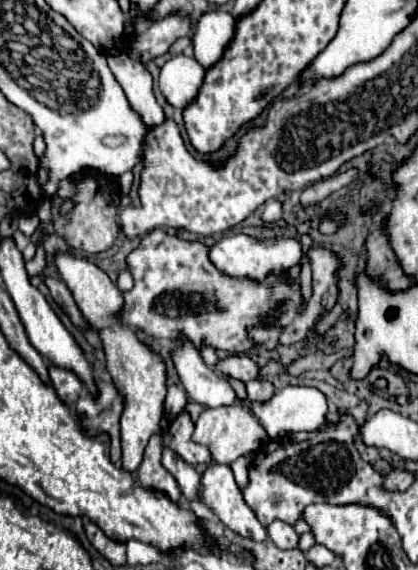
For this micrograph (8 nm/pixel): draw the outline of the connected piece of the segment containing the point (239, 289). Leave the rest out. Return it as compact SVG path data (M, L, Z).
M160 228L148 232L140 246L128 254L126 262L128 268L134 276L134 288L130 292L124 292L124 310L120 312L120 320L122 324L142 330L154 338L168 338L168 340L190 340L198 350L202 350L202 346L212 346L214 350L226 350L230 354L242 354L254 348L254 340L248 336L250 328L268 328L270 324L264 324L264 318L270 316L270 312L276 308L280 310L278 320L274 322L274 326L278 326L280 332L280 344L296 344L300 340L306 338L306 334L320 322L320 318L324 314L328 314L334 304L338 302L338 272L342 270L342 260L336 252L322 248L322 246L310 246L308 250L308 262L312 268L312 296L308 302L304 302L302 292L300 292L300 264L296 264L294 268L276 274L270 272L262 282L250 280L250 278L234 278L228 276L224 272L220 272L212 262L210 262L210 246L202 244L202 242L190 242L190 240L182 240L178 236L172 236Z

